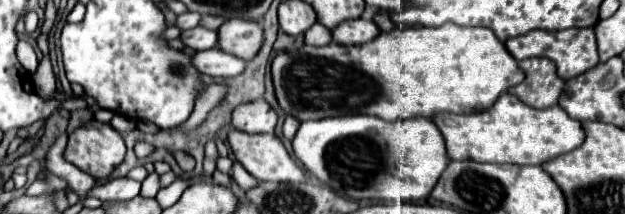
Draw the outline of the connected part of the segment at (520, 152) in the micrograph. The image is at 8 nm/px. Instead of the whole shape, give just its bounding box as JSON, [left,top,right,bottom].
[434,93,586,165]

